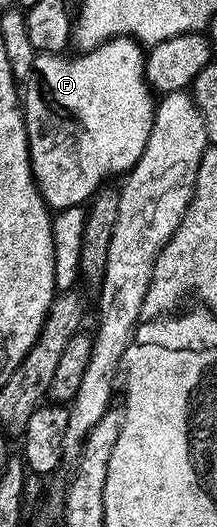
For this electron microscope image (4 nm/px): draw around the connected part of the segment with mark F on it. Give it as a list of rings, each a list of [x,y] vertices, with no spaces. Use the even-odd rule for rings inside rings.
[[[124,35],[114,36],[95,49],[73,57],[46,51],[36,56],[35,66],[25,81],[27,90],[24,88],[21,93],[21,104],[23,121],[27,125],[31,173],[39,194],[52,210],[73,209],[90,202],[106,177],[114,173],[126,174],[137,159],[141,159],[157,104],[145,72],[145,49],[142,47],[134,36]]]

